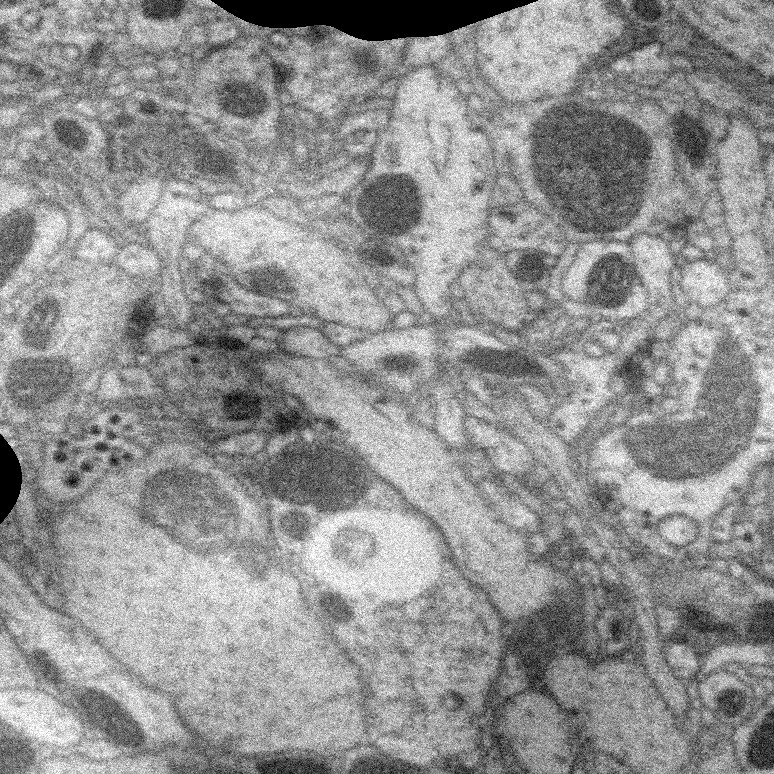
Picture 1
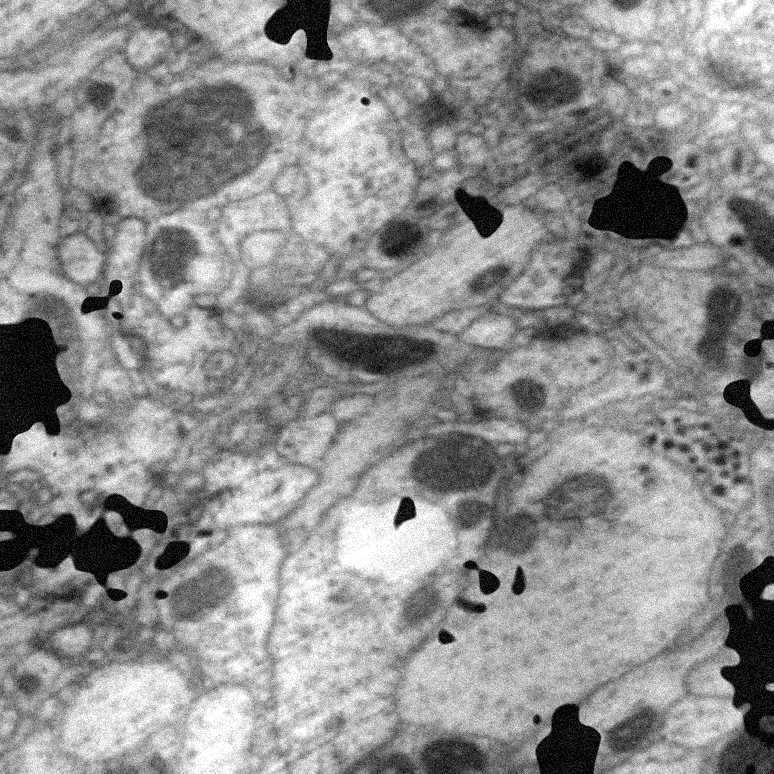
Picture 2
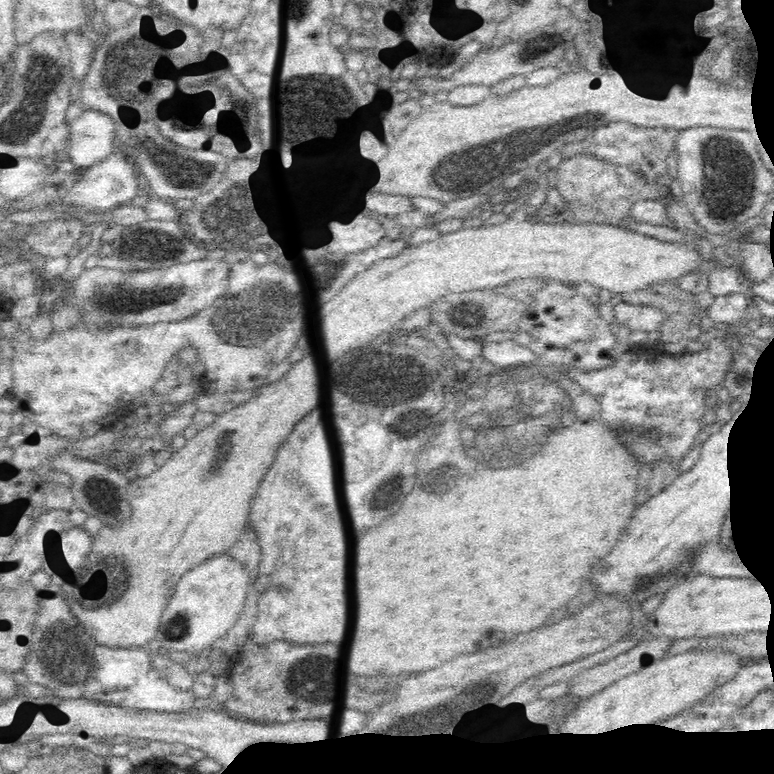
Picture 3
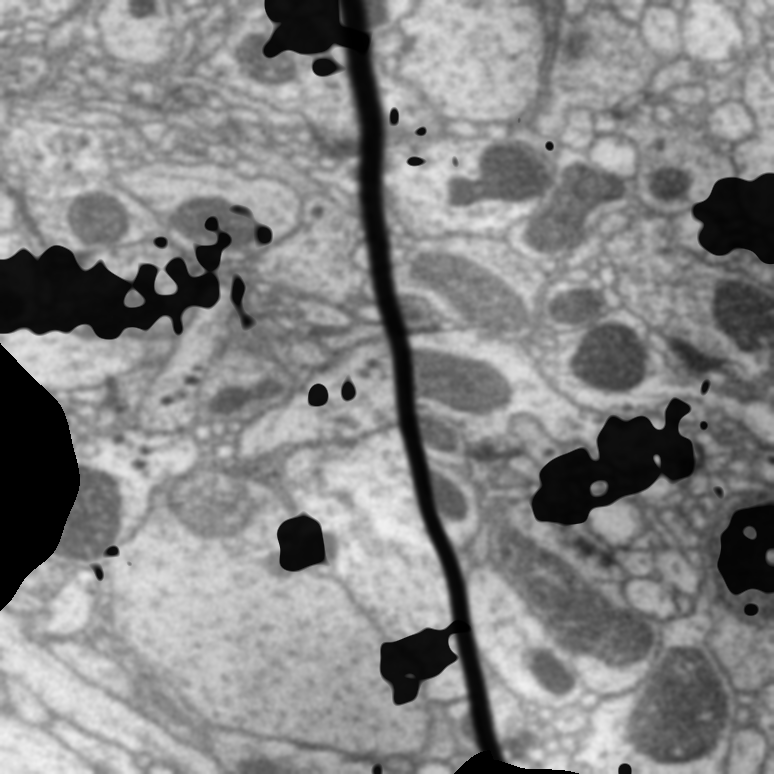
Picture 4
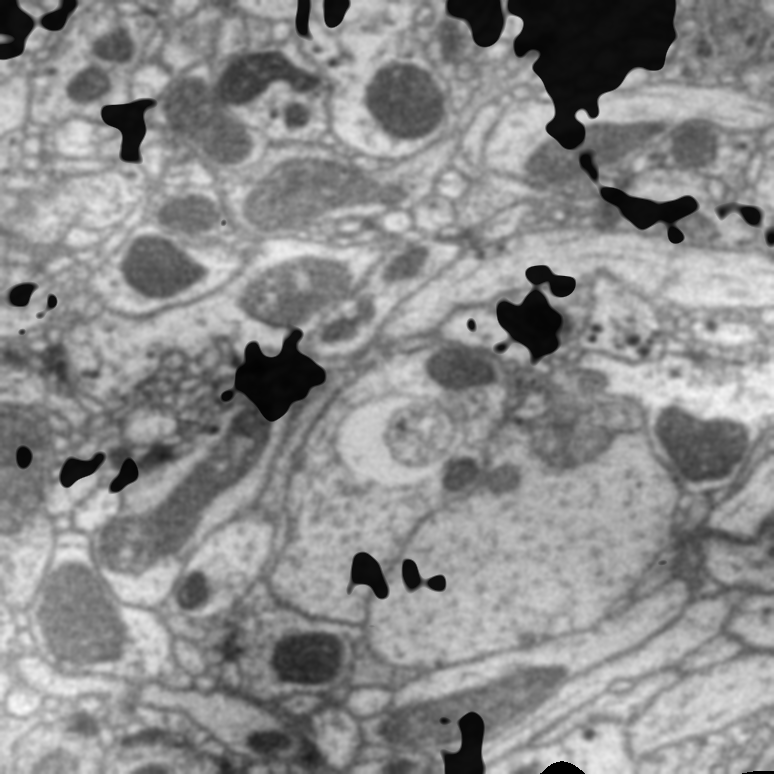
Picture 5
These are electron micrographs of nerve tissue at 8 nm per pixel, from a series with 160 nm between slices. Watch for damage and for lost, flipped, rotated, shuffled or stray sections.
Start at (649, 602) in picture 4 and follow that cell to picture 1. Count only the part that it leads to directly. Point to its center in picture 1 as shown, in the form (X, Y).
(685, 662)

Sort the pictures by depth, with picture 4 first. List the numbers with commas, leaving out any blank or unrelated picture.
4, 5, 3, 1, 2

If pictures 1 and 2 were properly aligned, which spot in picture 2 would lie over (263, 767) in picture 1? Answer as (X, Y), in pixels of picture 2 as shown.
(496, 753)

